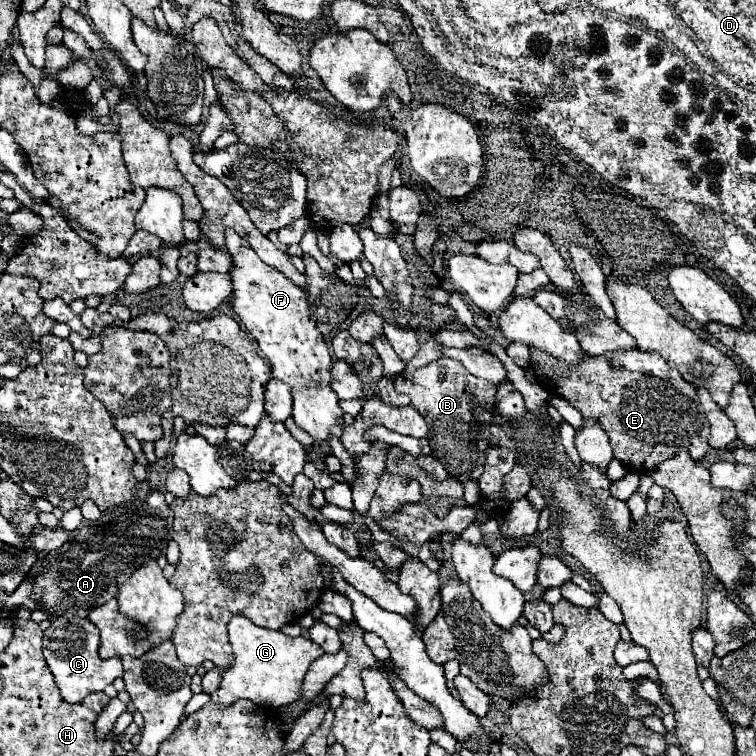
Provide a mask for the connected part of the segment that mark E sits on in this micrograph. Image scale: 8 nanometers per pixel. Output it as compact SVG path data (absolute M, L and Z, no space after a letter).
M529 347L529 355L539 385L549 395L567 399L585 419L601 423L615 459L619 459L627 471L653 471L679 449L689 449L691 459L699 461L709 449L709 423L695 387L691 387L679 371L667 367L661 355L639 349L613 351L599 357L583 355L579 367L569 367L537 347Z

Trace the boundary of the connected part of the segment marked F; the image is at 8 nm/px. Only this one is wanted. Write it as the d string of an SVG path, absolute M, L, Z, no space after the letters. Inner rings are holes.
M233 229L225 231L225 245L233 259L233 269L229 271L233 279L231 305L245 331L257 341L261 355L271 365L273 377L285 381L293 395L295 423L305 429L317 443L329 441L331 435L341 437L343 431L343 411L339 399L331 389L331 363L333 357L325 345L323 335L317 331L315 321L309 317L307 293L287 279L275 267L263 263L249 243L235 235Z

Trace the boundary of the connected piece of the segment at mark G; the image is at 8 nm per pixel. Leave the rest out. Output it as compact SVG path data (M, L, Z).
M233 615L229 621L229 643L235 663L223 671L221 687L211 693L211 703L231 705L237 699L249 699L263 707L283 707L301 699L301 685L309 665L323 655L323 649L307 637L287 637L281 631L257 627L243 615Z

